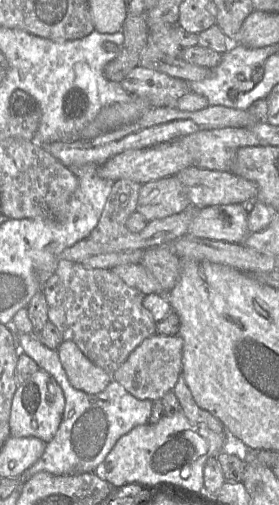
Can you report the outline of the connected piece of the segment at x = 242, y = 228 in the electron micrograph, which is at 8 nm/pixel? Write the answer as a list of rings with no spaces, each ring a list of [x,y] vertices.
[[[226,204],[198,209],[188,233],[197,238],[243,244],[248,236],[249,204]]]

